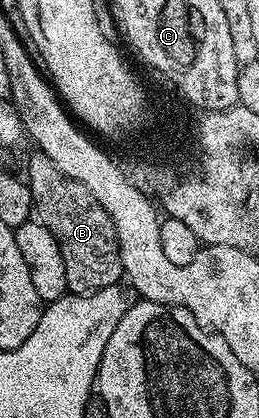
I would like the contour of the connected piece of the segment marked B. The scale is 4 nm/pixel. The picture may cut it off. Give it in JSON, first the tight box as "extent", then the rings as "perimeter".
{"extent":[27,152,123,294],"perimeter":[[[33,152],[29,158],[27,181],[36,217],[44,222],[51,236],[55,236],[59,252],[63,252],[68,293],[93,294],[108,286],[118,285],[122,281],[123,271],[115,228],[95,196],[91,196],[83,184],[63,176],[63,172],[59,172],[59,168],[55,168],[51,160],[40,152]]]}

